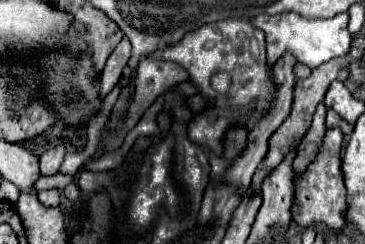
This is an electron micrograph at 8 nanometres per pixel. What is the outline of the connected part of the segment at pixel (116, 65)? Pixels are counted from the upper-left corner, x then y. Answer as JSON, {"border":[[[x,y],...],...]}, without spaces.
{"border":[[[123,38],[117,44],[117,48],[111,52],[111,56],[101,72],[101,96],[107,96],[111,92],[111,88],[117,84],[129,56],[131,56],[131,42],[127,38]]]}

